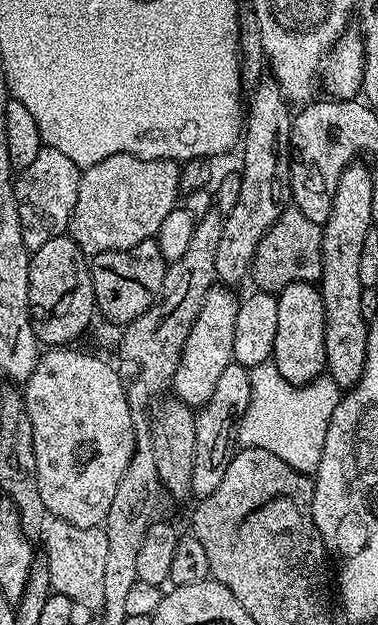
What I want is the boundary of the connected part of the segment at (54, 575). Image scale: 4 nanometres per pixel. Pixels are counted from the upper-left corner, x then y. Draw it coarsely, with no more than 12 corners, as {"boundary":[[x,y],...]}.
{"boundary":[[49,518],[49,587],[100,609],[107,534]]}

